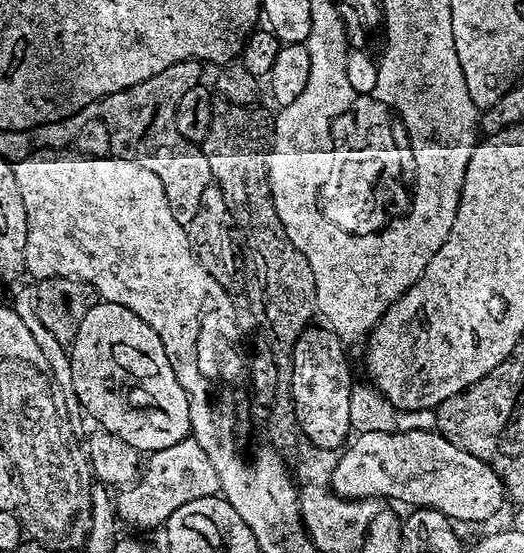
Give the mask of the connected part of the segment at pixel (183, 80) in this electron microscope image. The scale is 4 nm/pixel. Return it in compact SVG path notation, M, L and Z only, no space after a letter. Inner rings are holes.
M195 58L175 62L170 64L170 68L150 76L150 80L142 80L142 84L134 84L122 92L114 92L99 103L100 113L110 132L112 154L118 158L146 160L162 180L174 220L185 227L194 220L194 212L198 212L202 192L213 185L210 164L206 164L203 149L186 140L182 132L178 132L176 123L176 101L190 88L201 85L200 69L201 63Z

